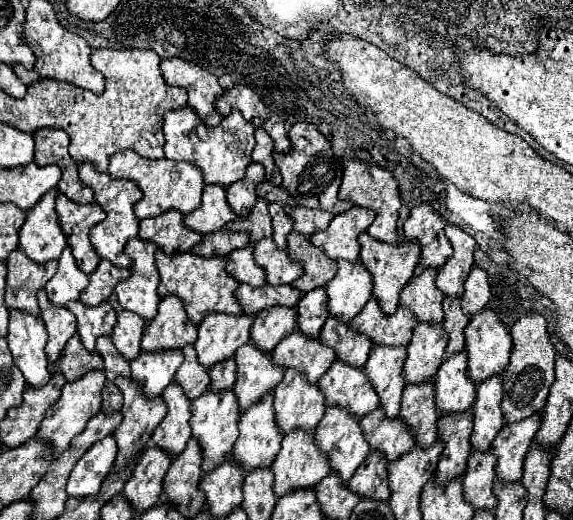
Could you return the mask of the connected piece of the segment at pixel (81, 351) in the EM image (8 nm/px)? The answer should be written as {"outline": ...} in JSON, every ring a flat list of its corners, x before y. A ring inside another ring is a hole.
{"outline":[[77,333,65,345,61,359,57,359,57,363,49,363,49,371,51,373,61,371,67,381,75,381,75,379,83,377,87,371,93,371,93,369,103,369,101,355,97,355,95,351,89,353,81,345,81,337,77,337]]}

